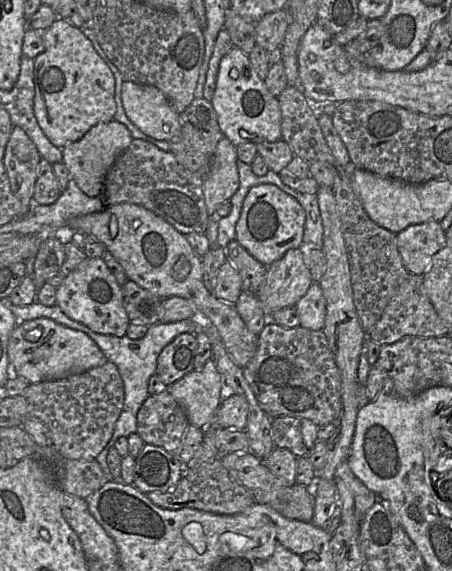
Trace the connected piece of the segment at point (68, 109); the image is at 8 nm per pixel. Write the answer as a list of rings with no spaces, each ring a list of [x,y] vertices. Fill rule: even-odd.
[[[57,18],[43,32],[43,40],[44,51],[34,59],[34,114],[49,141],[63,149],[98,123],[114,119],[116,82],[92,42],[65,19]]]

